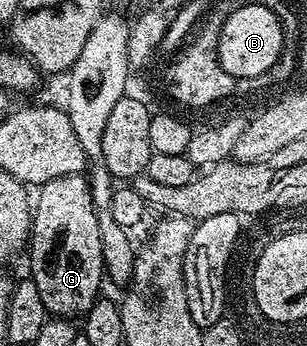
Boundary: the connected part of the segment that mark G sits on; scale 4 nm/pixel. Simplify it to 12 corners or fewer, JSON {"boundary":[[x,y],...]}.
{"boundary":[[83,173],[39,187],[30,280],[72,320],[106,278]]}

